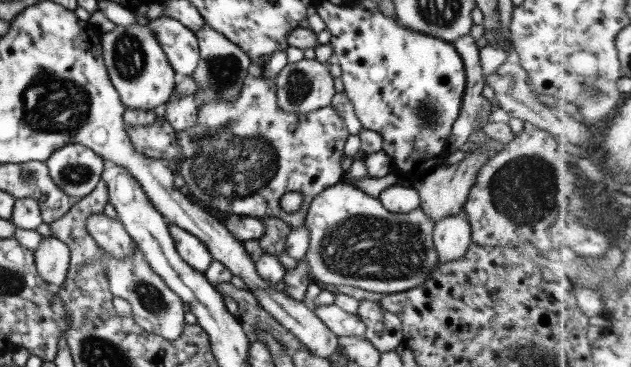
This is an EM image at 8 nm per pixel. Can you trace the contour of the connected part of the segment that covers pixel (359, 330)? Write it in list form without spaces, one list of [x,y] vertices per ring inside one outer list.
[[[335,303],[318,306],[310,304],[310,306],[335,335],[361,338],[366,334],[365,324],[357,314],[353,315]]]

